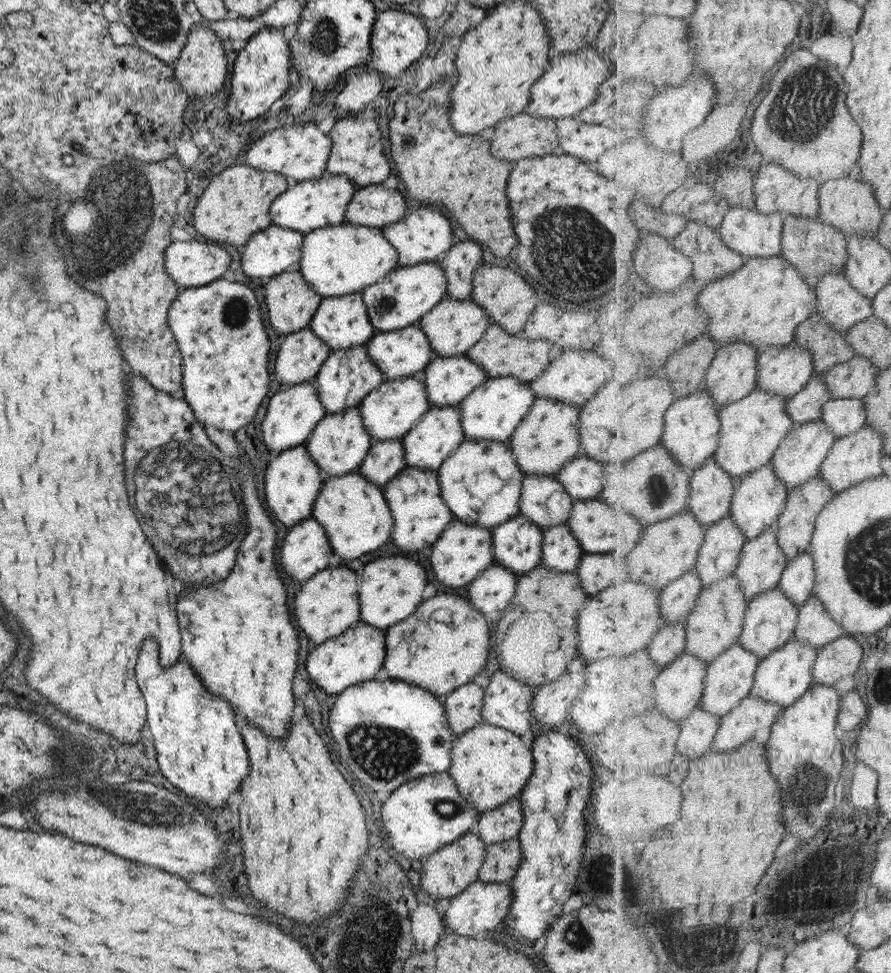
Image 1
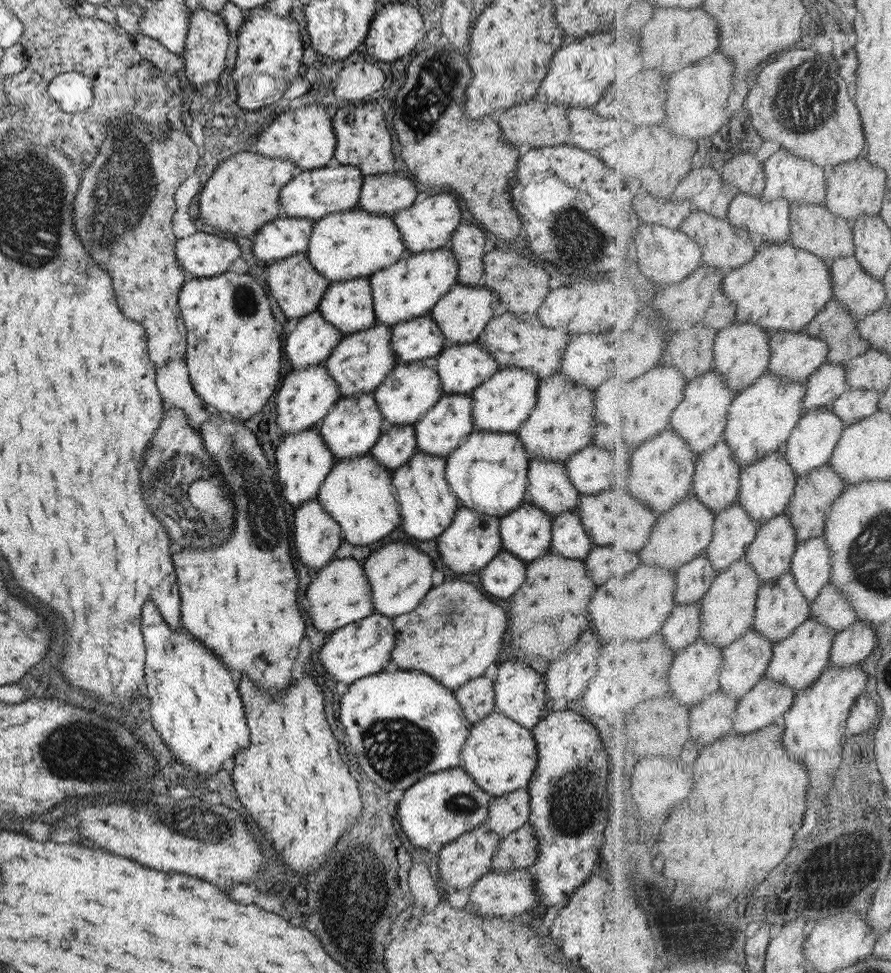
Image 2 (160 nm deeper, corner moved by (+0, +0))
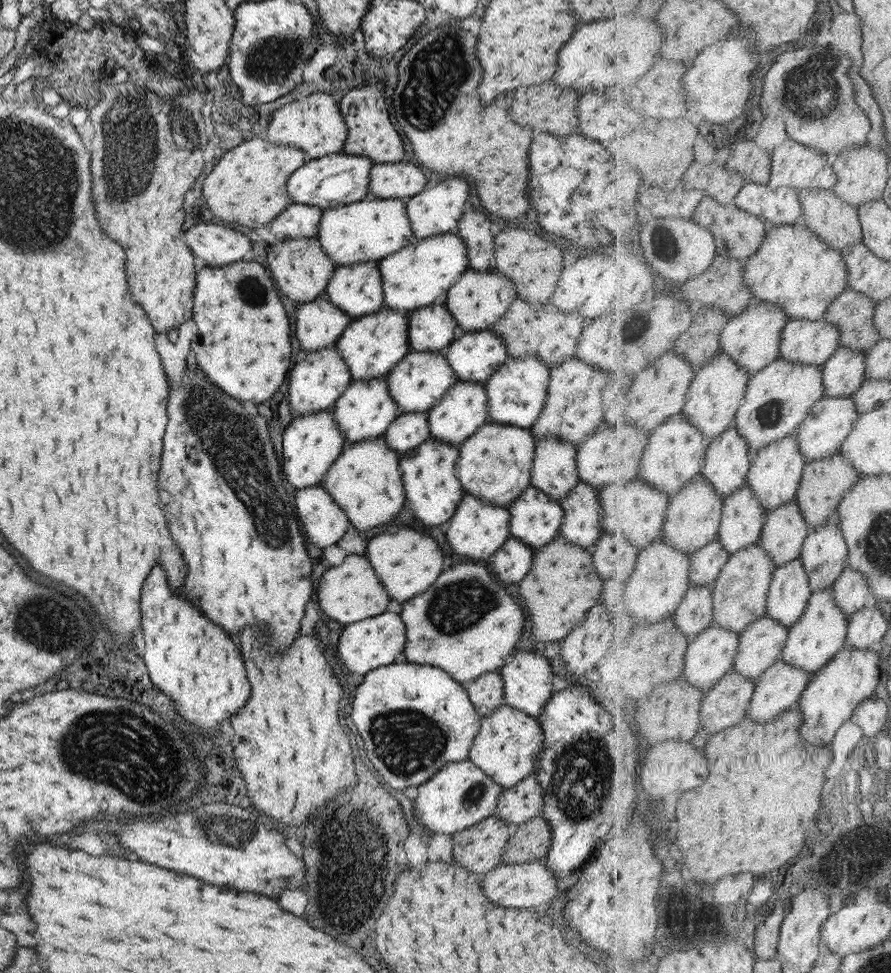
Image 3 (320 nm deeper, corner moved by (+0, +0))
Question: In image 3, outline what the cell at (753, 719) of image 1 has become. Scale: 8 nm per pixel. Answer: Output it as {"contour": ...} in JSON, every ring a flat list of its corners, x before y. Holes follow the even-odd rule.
{"contour":[[781,658,757,678,748,717,760,723,775,720,787,709,797,706,810,679,804,668,786,663]]}

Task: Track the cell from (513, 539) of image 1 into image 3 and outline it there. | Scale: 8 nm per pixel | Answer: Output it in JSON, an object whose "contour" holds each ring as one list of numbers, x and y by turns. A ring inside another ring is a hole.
{"contour":[[527,487,510,502,509,534,531,550,547,544,560,527,563,511,558,501,535,487]]}

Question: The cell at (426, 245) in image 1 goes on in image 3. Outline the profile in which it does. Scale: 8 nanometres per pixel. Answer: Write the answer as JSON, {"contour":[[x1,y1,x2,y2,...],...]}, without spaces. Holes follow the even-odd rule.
{"contour":[[445,178,434,187,422,190,410,196,405,202,405,216,409,220,414,240,437,236,437,234,457,233,457,224,464,214,469,196,469,183,466,178]]}

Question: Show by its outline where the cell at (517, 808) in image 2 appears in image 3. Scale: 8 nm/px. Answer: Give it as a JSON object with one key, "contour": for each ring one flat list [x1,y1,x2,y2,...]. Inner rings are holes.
{"contour":[[536,776,522,778,515,786,502,789,497,797,493,814,507,826,517,828,542,812,542,790]]}

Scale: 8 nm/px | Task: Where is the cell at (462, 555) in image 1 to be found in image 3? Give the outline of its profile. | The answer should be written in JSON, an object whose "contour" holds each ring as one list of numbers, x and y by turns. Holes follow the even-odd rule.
{"contour":[[464,493,453,516,447,521,447,542,451,550,463,558,473,562,482,562,495,552,507,540,509,534,509,511,507,508,497,508,491,503,485,503,476,496]]}

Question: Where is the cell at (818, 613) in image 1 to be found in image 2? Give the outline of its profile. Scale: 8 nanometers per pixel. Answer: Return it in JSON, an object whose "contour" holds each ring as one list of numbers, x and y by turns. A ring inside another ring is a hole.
{"contour":[[833,583,827,585,821,594,811,601,810,609,813,614,811,617,829,625,837,633,858,620,850,600]]}

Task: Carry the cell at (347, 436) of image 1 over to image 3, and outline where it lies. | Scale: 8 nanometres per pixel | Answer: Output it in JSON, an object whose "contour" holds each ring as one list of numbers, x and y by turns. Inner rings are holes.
{"contour":[[385,377,370,378,366,381,351,380,334,402,332,415,343,433,345,444,348,445,383,435,397,415,397,405,389,394]]}

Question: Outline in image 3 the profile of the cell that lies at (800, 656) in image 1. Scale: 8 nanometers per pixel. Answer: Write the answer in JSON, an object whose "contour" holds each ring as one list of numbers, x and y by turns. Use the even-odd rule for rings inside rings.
{"contour":[[826,588,812,593,804,615,790,627,788,643,781,658,786,663,804,668,811,677,815,676,833,657,847,648,848,628,851,623,848,614,837,604,834,590]]}

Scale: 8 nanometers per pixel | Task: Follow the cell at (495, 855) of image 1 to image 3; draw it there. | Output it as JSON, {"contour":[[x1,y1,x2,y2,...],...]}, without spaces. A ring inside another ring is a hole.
{"contour":[[539,815,520,825,503,846,499,865,527,864,546,856,552,837,547,821]]}

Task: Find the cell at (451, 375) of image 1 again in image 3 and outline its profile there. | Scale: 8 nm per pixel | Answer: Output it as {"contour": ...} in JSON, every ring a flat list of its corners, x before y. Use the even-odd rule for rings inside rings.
{"contour":[[490,329,458,332,443,356,461,382,486,381,509,358,506,343]]}

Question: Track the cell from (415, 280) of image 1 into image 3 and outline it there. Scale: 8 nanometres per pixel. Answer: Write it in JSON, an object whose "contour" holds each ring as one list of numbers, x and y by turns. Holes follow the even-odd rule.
{"contour":[[437,234,437,236,413,240,404,248,389,253,378,261,383,291,382,306,392,311,409,314,415,309,441,301,449,287,457,283,467,268,467,249,459,240,459,236]]}

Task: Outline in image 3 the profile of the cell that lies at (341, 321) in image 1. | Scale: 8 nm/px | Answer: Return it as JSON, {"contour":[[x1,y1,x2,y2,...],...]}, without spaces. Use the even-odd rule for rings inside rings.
{"contour":[[378,261,335,266,325,294,351,320,376,312,383,302]]}

